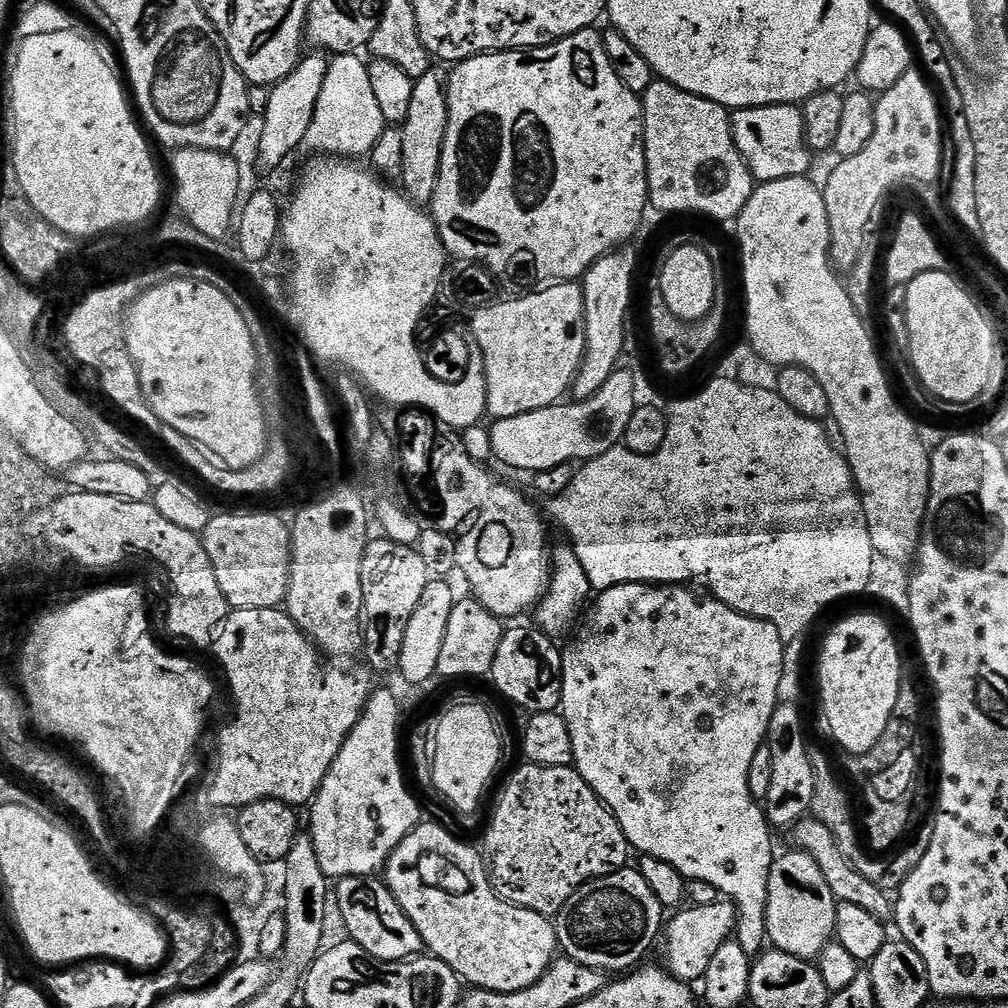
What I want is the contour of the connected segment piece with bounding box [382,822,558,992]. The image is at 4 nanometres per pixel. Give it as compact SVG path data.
M421 822L417 824L413 832L405 838L398 846L398 850L394 850L392 857L388 859L388 866L384 869L382 876L388 885L388 889L394 894L394 898L398 902L398 906L410 918L410 922L414 922L414 926L418 930L418 934L422 938L425 949L431 955L437 956L442 962L446 962L446 966L450 966L450 970L454 970L460 975L461 981L465 985L472 988L485 988L491 992L517 992L518 990L526 990L530 986L534 986L534 982L538 982L538 978L542 978L542 974L546 974L546 970L552 961L557 959L558 945L556 943L556 926L549 917L538 914L534 910L526 910L520 908L516 904L509 904L507 900L501 900L495 888L492 887L490 873L486 867L486 860L479 851L472 849L471 843L459 840L457 836L451 836L442 825L435 822Z

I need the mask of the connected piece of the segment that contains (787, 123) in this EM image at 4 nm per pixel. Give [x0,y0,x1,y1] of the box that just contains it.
[731,104,814,182]

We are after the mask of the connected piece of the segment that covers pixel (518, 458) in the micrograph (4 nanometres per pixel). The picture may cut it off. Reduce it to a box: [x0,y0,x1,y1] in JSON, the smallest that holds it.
[489,401,624,474]

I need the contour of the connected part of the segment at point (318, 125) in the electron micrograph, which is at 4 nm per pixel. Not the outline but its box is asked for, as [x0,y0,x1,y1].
[301,53,388,159]

